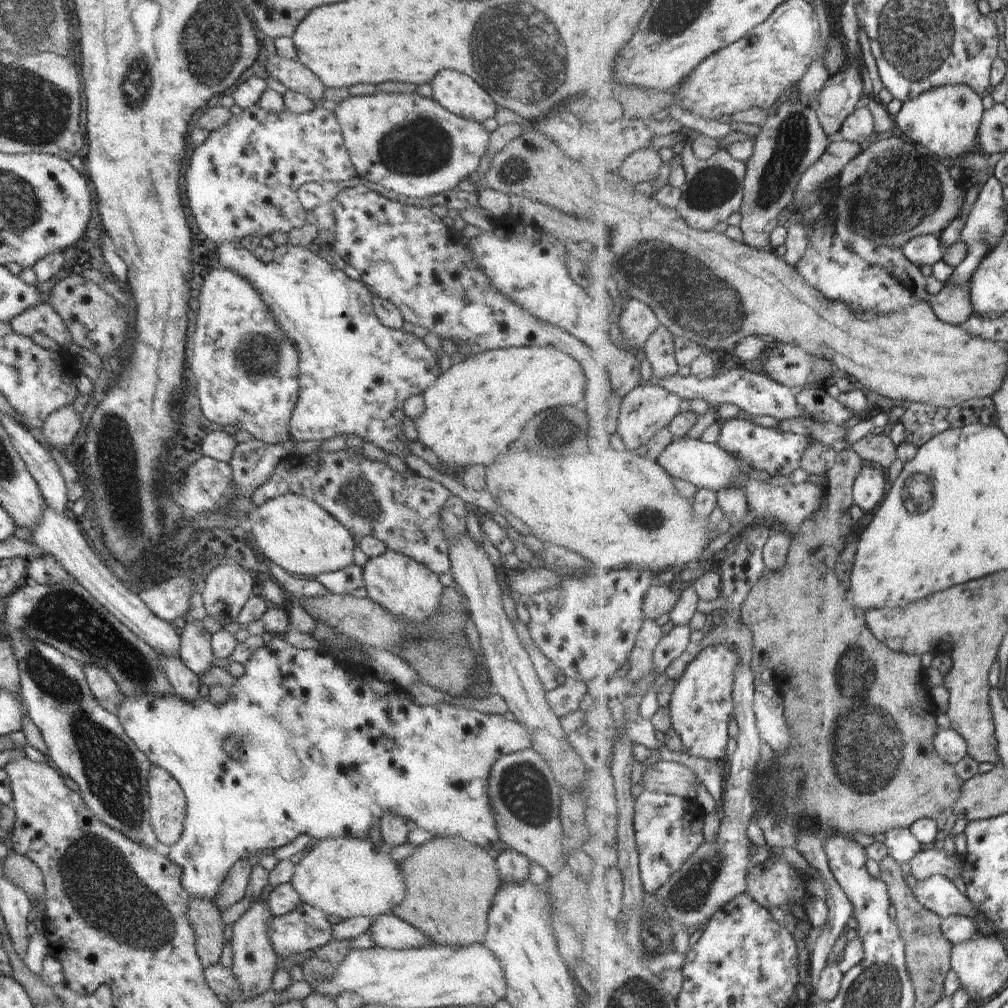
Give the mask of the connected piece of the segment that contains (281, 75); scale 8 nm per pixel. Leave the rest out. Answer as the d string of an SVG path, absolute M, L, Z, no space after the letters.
M277 53L267 54L267 71L287 89L309 96L314 102L324 97L325 84L300 61L282 58Z

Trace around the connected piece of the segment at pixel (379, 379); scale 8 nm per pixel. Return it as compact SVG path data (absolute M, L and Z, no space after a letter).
M230 241L216 247L218 268L231 270L245 278L265 301L283 334L299 350L298 400L289 422L292 441L314 440L323 442L336 436L358 436L363 442L372 442L386 454L394 454L404 461L408 439L402 430L404 402L421 395L439 377L439 363L434 351L426 348L422 339L414 334L392 330L384 326L373 309L373 294L361 281L351 279L334 265L308 248L278 245L274 259L265 263L256 258L240 241Z

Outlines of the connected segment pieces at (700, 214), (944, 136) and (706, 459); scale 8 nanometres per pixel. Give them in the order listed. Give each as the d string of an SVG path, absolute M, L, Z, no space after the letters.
M686 142L684 152L680 155L686 174L686 182L682 186L683 199L678 210L694 228L708 230L716 228L722 221L728 221L734 213L740 213L745 199L745 180L747 177L747 163L736 160L730 151L722 149L708 160L698 158L693 143Z
M950 85L946 88L937 88L932 92L925 92L916 99L904 103L900 114L894 118L896 131L915 143L927 146L927 151L939 158L960 158L980 150L979 142L981 126L986 114L985 100L983 96L968 85Z
M690 437L676 438L667 450L658 457L658 462L676 479L684 479L701 488L711 488L718 492L741 479L738 458L723 449L718 443L707 443Z

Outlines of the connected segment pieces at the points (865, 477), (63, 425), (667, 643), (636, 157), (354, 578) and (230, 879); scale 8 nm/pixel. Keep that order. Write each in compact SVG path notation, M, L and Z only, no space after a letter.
M866 464L854 485L855 504L864 512L876 510L886 498L886 486L886 474L880 468Z
M73 404L63 406L46 417L41 426L42 434L55 449L62 452L78 434L80 418Z
M691 625L675 626L660 641L655 652L655 668L659 674L666 672L672 666L672 662L680 658L684 650L688 650L693 632Z
M652 146L648 149L642 149L626 159L621 174L632 182L639 182L656 177L663 165L660 152Z
M354 562L342 570L318 574L315 579L334 594L351 595L354 590L364 586L363 568Z
M242 859L227 872L227 879L222 882L217 897L213 900L221 914L244 898L252 869L248 861Z

